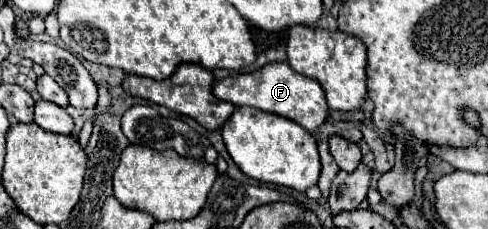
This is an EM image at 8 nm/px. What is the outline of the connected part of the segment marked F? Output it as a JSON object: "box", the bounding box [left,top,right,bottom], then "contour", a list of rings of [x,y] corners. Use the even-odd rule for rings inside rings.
{"box":[213,63,331,131],"contour":[[[269,63],[253,73],[229,75],[221,81],[215,81],[213,93],[219,99],[229,101],[233,105],[247,105],[247,107],[255,107],[261,111],[269,111],[269,113],[287,117],[287,119],[299,123],[301,127],[305,127],[307,131],[315,131],[319,125],[323,125],[331,111],[325,101],[325,93],[321,89],[319,81],[293,71],[287,63]]]}

